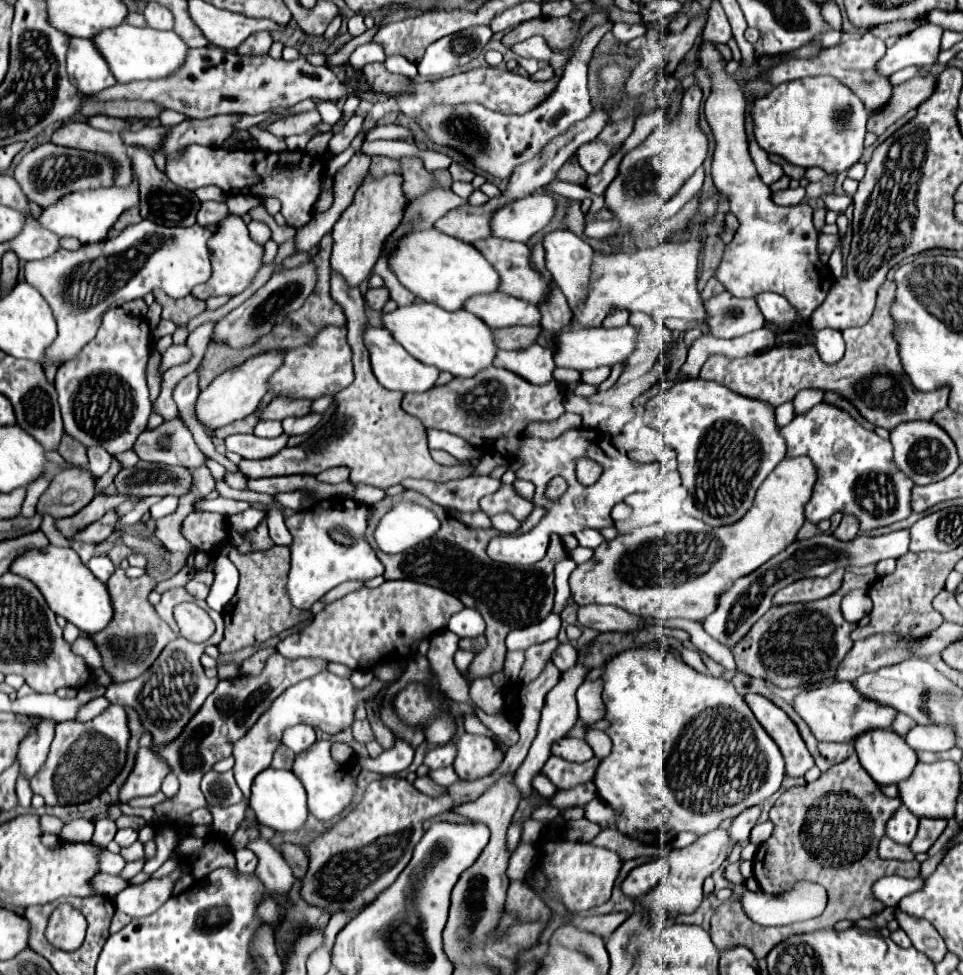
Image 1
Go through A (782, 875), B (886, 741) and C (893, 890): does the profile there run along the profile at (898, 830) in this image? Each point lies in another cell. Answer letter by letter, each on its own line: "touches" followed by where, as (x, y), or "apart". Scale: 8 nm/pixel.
A: touches (889, 818)
B: apart
C: apart

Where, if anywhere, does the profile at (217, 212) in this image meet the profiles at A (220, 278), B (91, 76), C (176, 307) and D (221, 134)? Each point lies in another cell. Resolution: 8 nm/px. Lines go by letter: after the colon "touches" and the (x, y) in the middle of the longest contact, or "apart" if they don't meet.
A: touches (221, 221)
B: apart
C: apart
D: apart

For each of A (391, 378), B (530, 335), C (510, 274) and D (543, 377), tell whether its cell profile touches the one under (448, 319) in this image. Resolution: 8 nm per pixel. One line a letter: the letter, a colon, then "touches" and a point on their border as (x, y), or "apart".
A: touches (409, 352)
B: touches (495, 340)
C: apart
D: touches (495, 357)

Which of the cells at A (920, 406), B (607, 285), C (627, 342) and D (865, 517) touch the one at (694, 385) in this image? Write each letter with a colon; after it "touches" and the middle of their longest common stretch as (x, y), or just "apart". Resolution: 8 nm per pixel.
A: touches (737, 392)
B: apart
C: apart
D: touches (784, 441)

